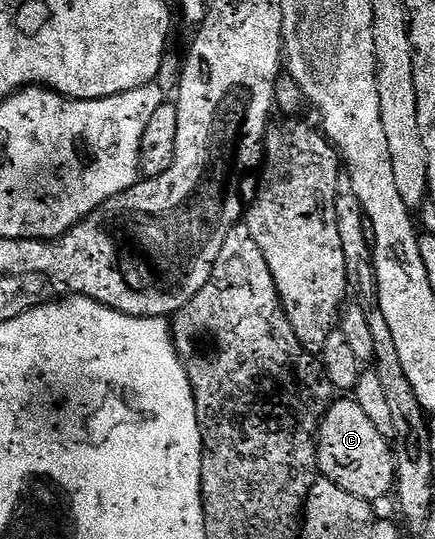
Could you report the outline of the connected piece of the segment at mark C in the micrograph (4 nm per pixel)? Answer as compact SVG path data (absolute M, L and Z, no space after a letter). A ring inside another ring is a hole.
M342 396L330 403L318 429L319 473L346 492L369 502L389 495L396 484L396 462L391 443L380 432L353 397Z

